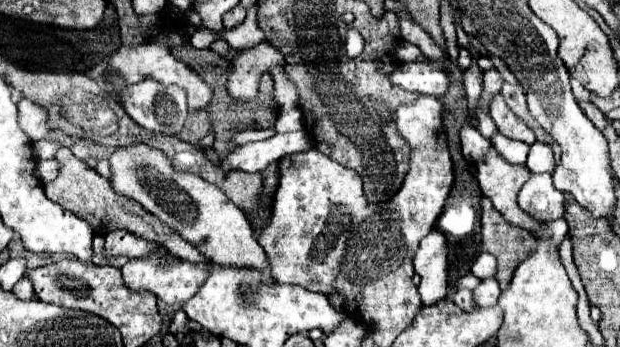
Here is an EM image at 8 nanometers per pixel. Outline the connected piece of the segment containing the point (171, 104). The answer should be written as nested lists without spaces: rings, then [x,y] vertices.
[[[143,80],[127,90],[127,94],[121,94],[121,104],[125,112],[145,130],[151,132],[163,132],[163,134],[177,134],[187,118],[187,96],[181,88],[171,86],[163,88],[155,80]]]

